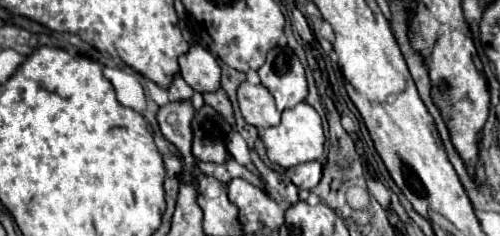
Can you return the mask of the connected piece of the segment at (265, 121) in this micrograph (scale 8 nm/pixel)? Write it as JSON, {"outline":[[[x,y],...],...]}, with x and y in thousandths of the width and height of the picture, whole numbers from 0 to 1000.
{"outline":[[[490,339],[474,381],[474,432],[490,517],[514,551],[554,534],[562,508],[562,475],[554,466],[542,390],[526,356],[498,356]]]}

